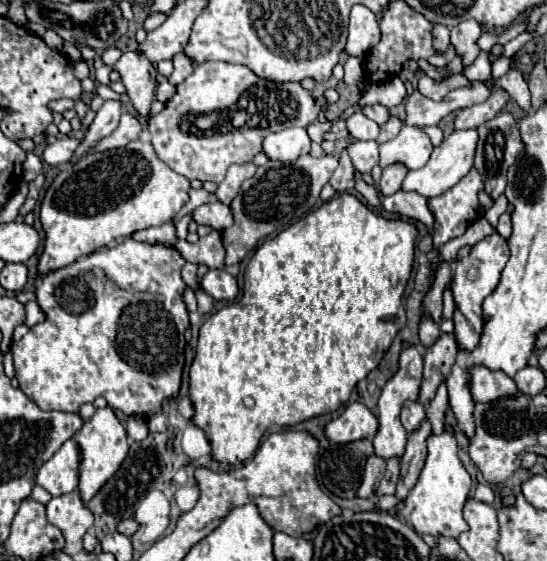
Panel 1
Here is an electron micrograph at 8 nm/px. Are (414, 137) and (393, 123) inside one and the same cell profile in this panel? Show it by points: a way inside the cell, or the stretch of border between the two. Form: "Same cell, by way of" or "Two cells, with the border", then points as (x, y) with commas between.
Two cells, with the border (379, 145), (385, 144), (386, 142), (389, 142), (390, 140), (396, 138), (396, 136), (400, 133), (400, 130), (404, 126)

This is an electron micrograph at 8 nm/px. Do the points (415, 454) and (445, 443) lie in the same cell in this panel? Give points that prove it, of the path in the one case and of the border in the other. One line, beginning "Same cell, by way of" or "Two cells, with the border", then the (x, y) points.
Two cells, with the border (404, 501), (408, 497), (410, 490), (416, 485), (422, 468), (424, 468), (426, 458), (428, 457), (427, 441), (433, 433)

